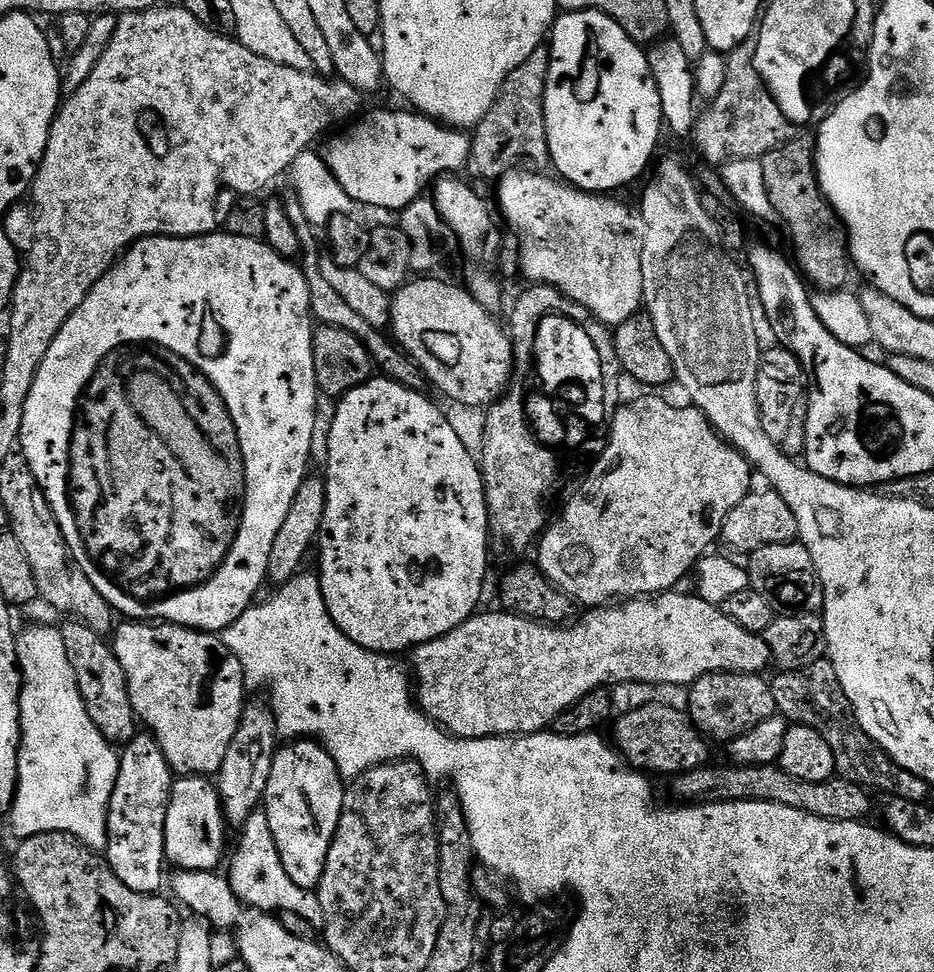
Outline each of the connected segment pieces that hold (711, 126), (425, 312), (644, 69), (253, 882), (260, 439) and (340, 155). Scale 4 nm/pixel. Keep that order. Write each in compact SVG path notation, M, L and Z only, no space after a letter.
M745 42L737 46L735 52L727 57L728 73L722 90L707 105L708 112L701 111L695 121L694 141L696 140L696 148L700 151L701 158L705 160L703 161L705 165L723 166L737 160L760 160L770 150L793 139L794 125L779 108L778 102L768 91L763 78L759 76L753 64L754 58L755 47L751 43Z
M412 278L392 296L390 336L409 360L424 373L425 381L433 384L444 396L468 408L487 409L509 389L514 379L514 355L511 335L496 320L489 309L472 297L472 293L456 284L447 284L436 278Z
M601 12L557 15L550 33L550 70L546 78L544 113L551 167L557 168L561 172L559 175L572 187L593 194L615 193L615 188L624 188L644 171L647 173L660 140L660 126L662 130L665 123L645 49L630 39L618 22Z
M256 808L246 822L241 825L242 838L238 844L236 854L231 862L229 861L230 874L228 881L232 892L247 907L257 908L268 914L292 914L308 922L316 930L323 929L325 915L322 911L322 904L319 895L311 889L296 886L291 881L282 864L281 855L278 854L277 843L270 829L264 808Z
M217 230L211 236L149 236L146 240L138 240L93 286L88 297L82 302L82 306L74 310L74 314L64 323L62 330L58 330L58 338L54 338L50 350L46 350L46 358L42 358L42 366L34 378L34 386L30 386L30 398L26 398L26 414L22 414L18 448L24 453L26 462L30 462L30 470L34 470L34 478L38 478L38 486L44 491L46 502L62 530L62 538L66 538L66 546L70 550L73 562L79 566L82 574L86 574L86 578L109 604L113 613L120 615L121 612L129 621L177 624L183 628L195 628L197 632L220 634L247 608L253 607L257 599L255 596L268 580L270 550L274 550L274 538L278 538L282 530L282 522L286 522L286 514L290 514L294 494L298 494L302 482L309 475L308 459L312 456L312 439L316 436L318 389L314 374L314 350L312 349L314 321L310 306L310 290L306 286L303 271L292 264L295 263L289 257L279 256L263 240L234 236L227 230Z
M415 110L407 111L372 112L369 116L361 115L355 123L341 131L345 131L341 136L333 135L328 149L323 149L324 161L334 174L334 178L338 178L338 186L342 186L342 190L346 190L346 194L350 194L350 198L357 205L369 204L372 208L403 210L410 202L421 199L423 192L420 191L428 183L429 187L437 178L463 173L460 171L469 167L472 142L467 131L449 128L439 120L431 120L429 116Z

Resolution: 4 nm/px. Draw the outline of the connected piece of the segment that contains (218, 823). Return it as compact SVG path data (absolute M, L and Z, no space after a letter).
M185 776L173 783L164 823L164 854L169 865L177 864L177 869L186 872L216 872L219 864L224 864L226 860L224 847L228 844L228 831L230 828L224 819L220 795L216 793L216 785L211 779L203 776Z

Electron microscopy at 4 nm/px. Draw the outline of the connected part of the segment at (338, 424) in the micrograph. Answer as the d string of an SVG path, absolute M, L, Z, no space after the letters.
M373 378L367 380L362 386L358 386L354 390L350 390L345 396L339 397L336 413L332 416L332 425L328 428L328 476L323 477L324 481L324 521L320 527L318 537L318 552L320 548L320 569L318 575L320 585L322 586L322 594L326 598L326 610L330 610L330 618L338 626L338 630L342 630L342 634L346 634L346 638L350 638L358 646L362 646L371 652L381 654L397 654L396 652L407 653L414 650L420 644L425 644L431 640L442 638L446 634L450 634L450 630L454 630L458 626L462 626L471 616L477 615L478 609L481 607L480 595L484 592L484 579L488 576L488 550L490 551L490 535L488 525L488 508L487 500L484 497L484 482L481 476L481 469L477 457L468 453L468 448L464 445L462 437L456 433L456 428L424 397L423 391L415 388L407 388L402 386L396 380L387 378Z

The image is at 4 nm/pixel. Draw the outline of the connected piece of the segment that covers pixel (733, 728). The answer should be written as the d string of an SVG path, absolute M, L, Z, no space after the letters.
M711 672L691 685L686 711L694 726L709 741L727 742L754 730L758 722L777 715L778 709L771 686L760 674L747 672Z

